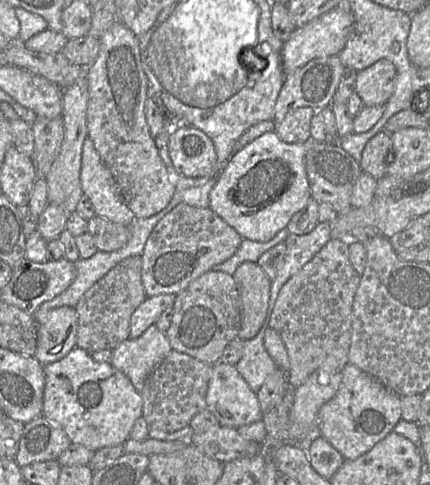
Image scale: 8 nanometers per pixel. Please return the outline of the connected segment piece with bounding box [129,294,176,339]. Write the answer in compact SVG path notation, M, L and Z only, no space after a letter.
M173 294L146 297L131 316L129 338L138 338L154 325L167 307L173 307L175 297Z

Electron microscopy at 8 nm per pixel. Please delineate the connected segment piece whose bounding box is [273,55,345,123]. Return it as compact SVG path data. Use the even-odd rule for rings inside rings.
M333 55L315 58L303 67L285 74L284 84L275 104L273 122L280 123L288 113L298 108L312 108L318 112L326 107L331 107L344 70L345 67L338 55Z

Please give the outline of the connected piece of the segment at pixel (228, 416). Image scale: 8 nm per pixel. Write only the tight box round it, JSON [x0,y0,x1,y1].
[206,362,262,429]

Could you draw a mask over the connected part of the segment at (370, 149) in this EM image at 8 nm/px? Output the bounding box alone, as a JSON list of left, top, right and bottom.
[359,131,394,180]

